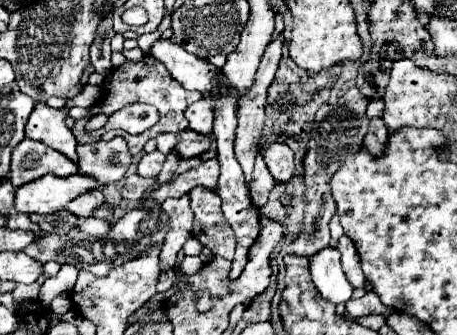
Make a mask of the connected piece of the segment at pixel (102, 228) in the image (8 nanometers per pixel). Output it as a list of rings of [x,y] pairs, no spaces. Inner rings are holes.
[[[78,219],[76,227],[92,237],[106,237],[106,233],[108,233],[108,223],[98,221],[98,219]]]

